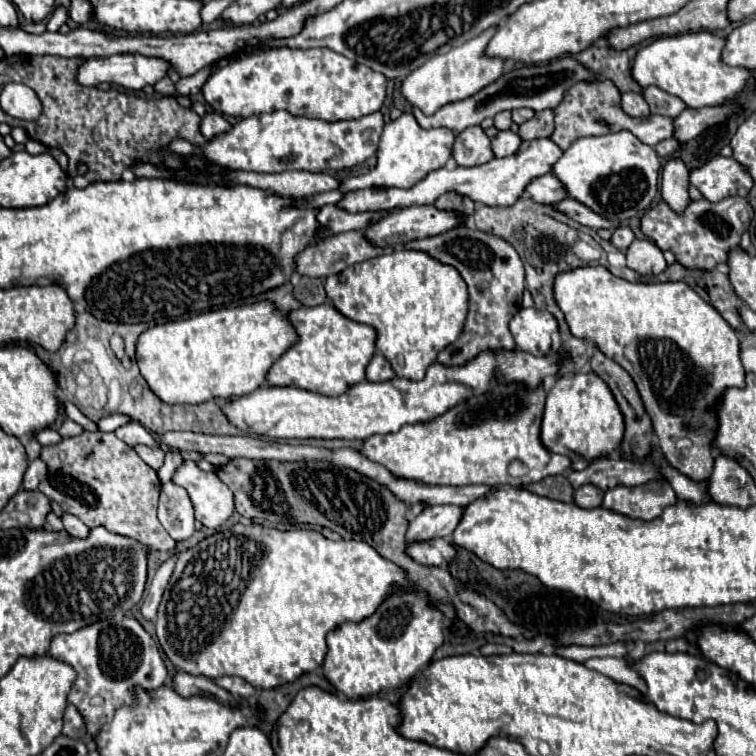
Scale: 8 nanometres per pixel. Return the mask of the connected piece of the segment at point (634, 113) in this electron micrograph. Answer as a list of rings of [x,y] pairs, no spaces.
[[[636,92],[622,94],[622,110],[632,118],[644,118],[650,114],[648,102],[642,98],[642,94],[636,94]]]

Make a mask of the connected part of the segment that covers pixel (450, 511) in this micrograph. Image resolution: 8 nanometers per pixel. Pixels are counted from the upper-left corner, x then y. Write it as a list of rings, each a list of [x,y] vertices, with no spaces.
[[[428,506],[424,508],[414,522],[410,522],[406,532],[406,542],[414,540],[432,540],[432,538],[450,538],[462,520],[464,506]]]

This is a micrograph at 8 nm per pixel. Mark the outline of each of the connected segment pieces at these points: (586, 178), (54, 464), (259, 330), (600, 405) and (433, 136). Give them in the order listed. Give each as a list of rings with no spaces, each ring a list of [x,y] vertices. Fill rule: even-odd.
[[[628,130],[578,138],[552,166],[552,174],[562,182],[566,194],[602,218],[612,222],[624,222],[636,214],[642,214],[656,196],[660,158],[652,146],[642,144]]]
[[[82,432],[74,438],[64,438],[56,446],[44,446],[40,458],[48,464],[48,476],[40,482],[40,492],[74,514],[86,526],[104,526],[106,530],[134,538],[148,546],[150,552],[174,550],[178,544],[162,530],[156,518],[160,480],[126,442],[114,432]]]
[[[260,300],[258,304],[208,310],[157,324],[140,336],[136,358],[142,376],[160,400],[168,404],[200,404],[212,398],[234,398],[254,392],[266,382],[270,366],[296,342],[298,334],[288,314],[278,310],[272,300]]]
[[[576,372],[560,376],[546,396],[546,410],[542,420],[542,442],[550,452],[572,458],[572,468],[582,470],[590,460],[602,458],[616,450],[622,442],[624,418],[610,388],[594,372]]]
[[[404,112],[400,118],[390,120],[384,126],[384,132],[380,136],[380,144],[378,144],[378,164],[372,172],[368,172],[366,176],[356,176],[354,180],[344,178],[340,180],[338,190],[340,192],[350,192],[350,190],[358,190],[358,188],[372,188],[372,186],[396,186],[396,188],[410,188],[416,182],[420,182],[422,178],[426,178],[428,172],[442,168],[448,158],[452,156],[452,144],[454,144],[454,132],[448,128],[432,128],[432,130],[424,130],[418,126],[416,118],[412,112]]]

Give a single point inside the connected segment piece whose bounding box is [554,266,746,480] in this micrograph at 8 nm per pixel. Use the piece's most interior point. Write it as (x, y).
(682, 355)

